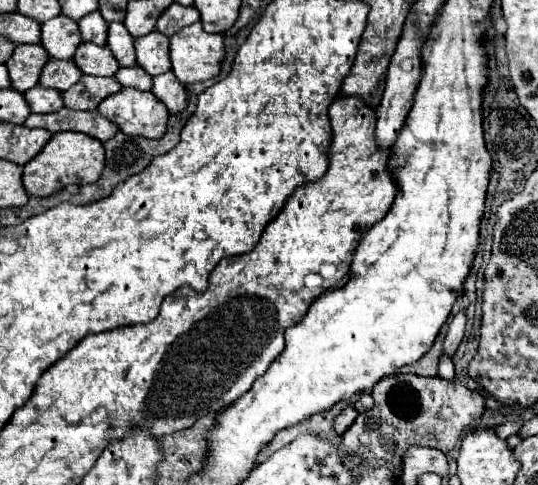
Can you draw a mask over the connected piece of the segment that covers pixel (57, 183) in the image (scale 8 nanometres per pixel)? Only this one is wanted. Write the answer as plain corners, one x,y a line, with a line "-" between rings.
56,132
50,142
26,164
22,166
24,188
32,196
50,196
68,184
92,184
100,178
104,168
104,146
100,140
82,132

